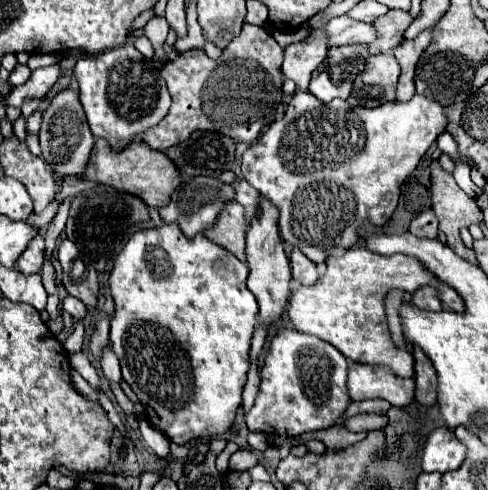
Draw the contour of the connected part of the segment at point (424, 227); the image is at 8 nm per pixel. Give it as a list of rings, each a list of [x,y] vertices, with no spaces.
[[[432,210],[420,212],[409,226],[409,232],[419,238],[436,239],[438,231],[438,220]]]

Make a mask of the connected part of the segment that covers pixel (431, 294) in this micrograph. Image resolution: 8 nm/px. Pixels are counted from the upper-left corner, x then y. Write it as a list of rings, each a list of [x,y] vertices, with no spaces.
[[[420,288],[418,292],[412,294],[410,304],[416,306],[416,308],[420,308],[420,310],[432,310],[432,312],[442,310],[442,302],[438,300],[434,288]]]

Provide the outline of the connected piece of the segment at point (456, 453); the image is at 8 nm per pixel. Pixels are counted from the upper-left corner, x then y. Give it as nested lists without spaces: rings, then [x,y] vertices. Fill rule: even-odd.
[[[436,428],[426,436],[422,448],[424,472],[450,472],[456,470],[466,456],[466,446],[456,438],[450,428]]]

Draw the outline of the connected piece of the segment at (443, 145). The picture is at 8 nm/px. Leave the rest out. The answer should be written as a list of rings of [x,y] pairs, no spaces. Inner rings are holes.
[[[448,132],[438,134],[436,144],[438,144],[438,148],[440,148],[444,154],[448,154],[448,156],[452,156],[452,158],[456,158],[456,156],[458,156],[458,146],[456,146],[454,138],[452,138]]]

